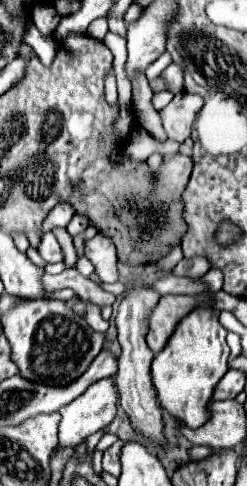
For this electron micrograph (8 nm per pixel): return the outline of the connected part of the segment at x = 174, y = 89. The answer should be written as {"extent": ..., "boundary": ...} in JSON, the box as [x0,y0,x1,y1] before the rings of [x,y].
{"extent":[160,64,182,94],"boundary":[[[170,64],[160,76],[162,76],[168,92],[172,92],[172,94],[180,94],[182,92],[182,70],[180,70],[180,66]]]}

